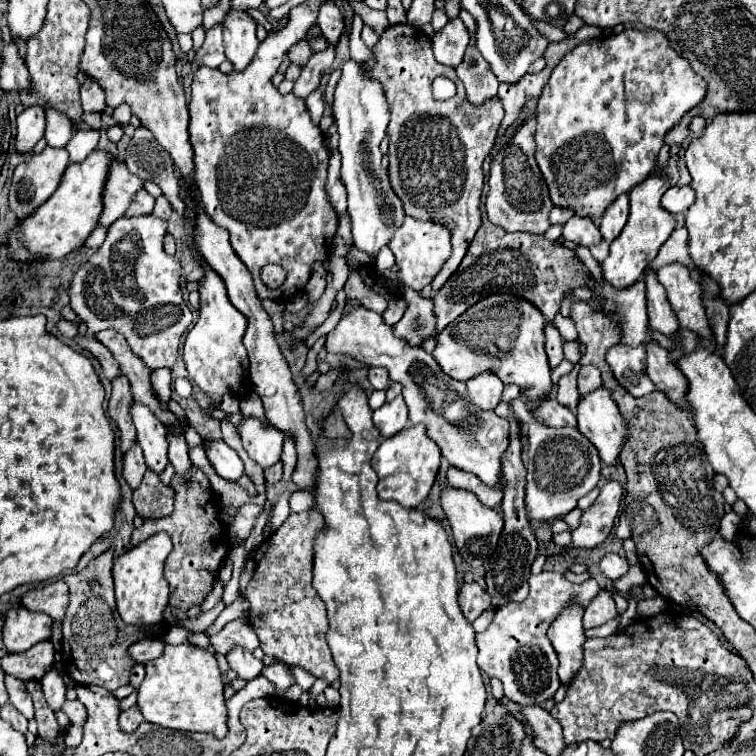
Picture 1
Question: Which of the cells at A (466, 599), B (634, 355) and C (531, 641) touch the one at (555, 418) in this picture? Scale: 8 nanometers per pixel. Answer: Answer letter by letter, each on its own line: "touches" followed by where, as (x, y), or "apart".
A: apart
B: apart
C: apart

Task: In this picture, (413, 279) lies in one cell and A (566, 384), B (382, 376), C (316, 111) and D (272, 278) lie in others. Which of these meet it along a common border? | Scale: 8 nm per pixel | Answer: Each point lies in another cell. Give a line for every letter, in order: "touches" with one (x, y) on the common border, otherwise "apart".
A: apart
B: apart
C: apart
D: apart

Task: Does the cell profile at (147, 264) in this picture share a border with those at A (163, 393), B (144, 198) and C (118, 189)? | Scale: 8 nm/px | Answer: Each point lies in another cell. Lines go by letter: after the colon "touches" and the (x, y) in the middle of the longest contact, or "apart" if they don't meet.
A: touches (161, 367)
B: touches (138, 216)
C: touches (116, 220)

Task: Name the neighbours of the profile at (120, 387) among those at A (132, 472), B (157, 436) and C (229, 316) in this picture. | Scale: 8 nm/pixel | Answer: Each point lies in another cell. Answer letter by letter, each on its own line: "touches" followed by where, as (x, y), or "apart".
A: touches (130, 446)
B: touches (132, 421)
C: apart

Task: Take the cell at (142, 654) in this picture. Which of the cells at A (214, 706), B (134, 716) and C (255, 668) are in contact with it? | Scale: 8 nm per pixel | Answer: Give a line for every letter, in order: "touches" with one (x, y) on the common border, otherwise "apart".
A: touches (158, 657)
B: apart
C: apart

